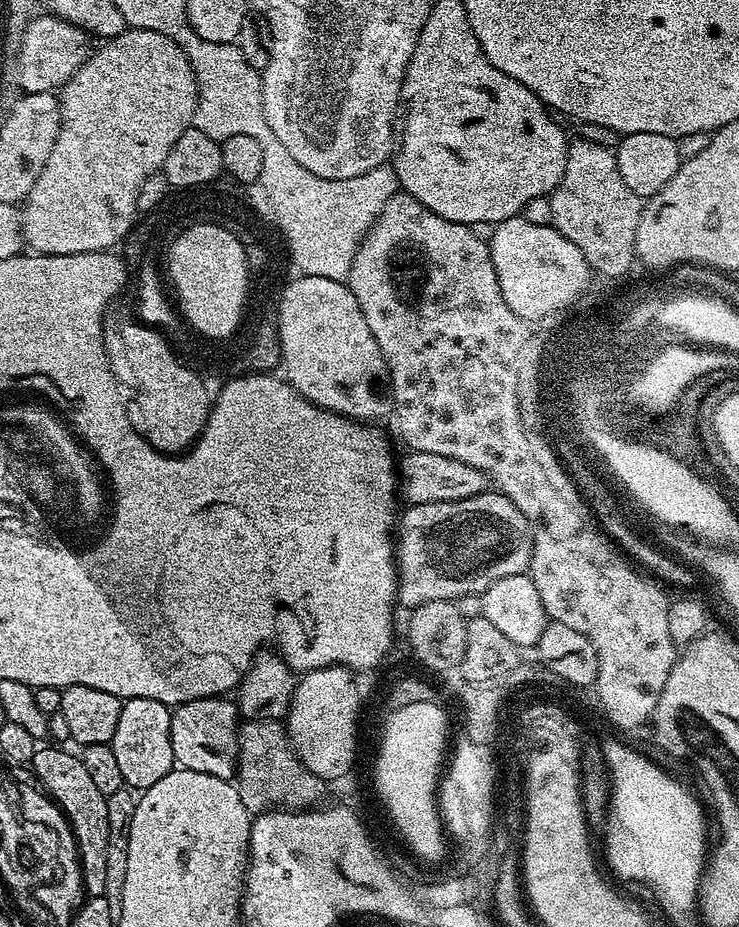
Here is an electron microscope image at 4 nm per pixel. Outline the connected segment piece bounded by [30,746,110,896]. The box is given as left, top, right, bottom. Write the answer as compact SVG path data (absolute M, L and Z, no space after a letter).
M64 746L51 747L37 747L30 765L31 771L36 771L40 779L39 787L54 801L72 827L72 839L76 841L80 857L80 875L85 893L88 896L102 896L106 886L106 846L110 838L110 818L106 814L108 797L98 790L75 751L67 752L68 748Z

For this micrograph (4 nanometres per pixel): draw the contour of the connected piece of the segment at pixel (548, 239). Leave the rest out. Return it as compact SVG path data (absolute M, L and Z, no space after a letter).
M521 214L495 225L491 232L490 247L494 270L498 274L498 286L502 290L502 298L506 298L506 306L510 306L510 310L514 310L520 320L525 316L545 317L564 309L565 305L576 300L580 288L589 280L590 269L586 258L582 258L582 250L578 250L570 238L566 238L551 224L534 226L534 222L526 222Z

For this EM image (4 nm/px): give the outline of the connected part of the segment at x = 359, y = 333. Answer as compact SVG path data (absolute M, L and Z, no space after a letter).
M320 279L300 280L292 284L284 298L279 323L282 372L284 370L283 375L295 392L328 412L349 416L357 422L380 422L376 420L393 415L394 401L386 358L382 358L382 350L378 350L378 342L374 342L374 334L370 334L370 326L366 326L366 318L362 318L358 298L354 298L347 285L340 288L338 284Z

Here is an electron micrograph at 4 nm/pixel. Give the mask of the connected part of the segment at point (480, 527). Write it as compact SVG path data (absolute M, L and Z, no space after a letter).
M489 490L458 502L434 502L409 505L401 513L394 544L397 560L397 599L405 609L425 602L455 601L458 597L483 595L494 582L513 574L527 573L532 563L533 526L508 496Z

